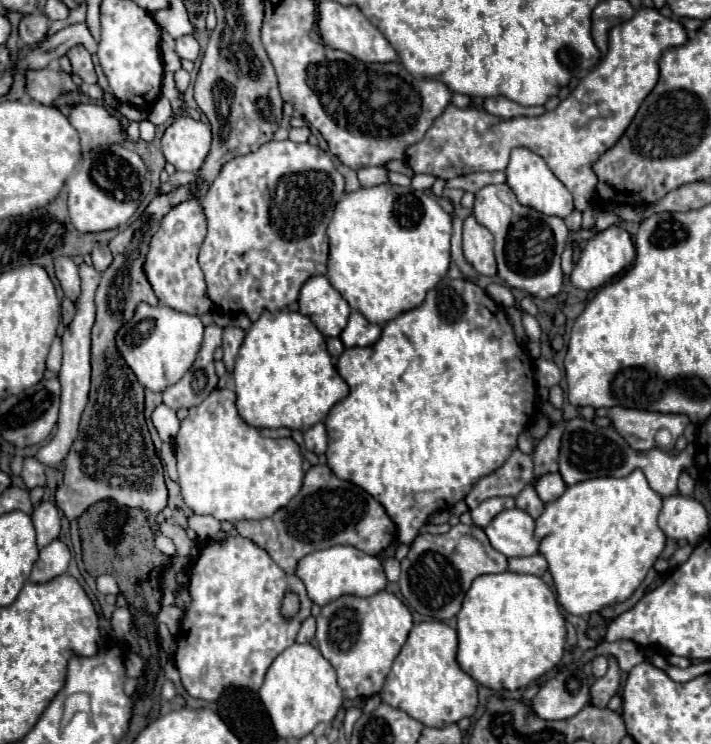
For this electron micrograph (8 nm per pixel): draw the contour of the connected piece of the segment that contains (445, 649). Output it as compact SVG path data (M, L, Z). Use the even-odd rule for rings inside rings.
M438 620L416 624L400 654L396 656L386 684L380 692L380 700L406 712L410 718L422 722L428 728L444 728L462 718L474 714L478 706L476 682L464 674L456 662L456 630Z

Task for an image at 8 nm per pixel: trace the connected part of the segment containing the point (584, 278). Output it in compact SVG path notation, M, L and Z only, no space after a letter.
M610 226L608 230L600 232L596 238L588 240L586 248L580 252L580 260L572 270L570 282L582 290L596 290L606 282L610 282L614 276L618 276L622 270L626 270L634 262L634 258L636 258L636 250L630 234L620 226Z

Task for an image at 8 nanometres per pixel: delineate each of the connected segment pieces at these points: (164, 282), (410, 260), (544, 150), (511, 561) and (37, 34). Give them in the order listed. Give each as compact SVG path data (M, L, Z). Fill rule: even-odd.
M198 200L182 202L170 210L170 214L162 220L160 230L150 241L149 252L144 262L144 273L160 300L178 312L186 314L204 314L212 310L212 304L206 298L206 284L202 270L198 266L198 248L206 238L206 222Z
M380 184L350 192L338 202L328 224L328 238L328 280L352 310L384 326L398 314L420 306L426 292L446 276L452 218L422 190Z
M640 8L634 18L610 30L604 62L582 78L556 110L538 118L518 116L494 122L494 116L488 112L476 108L460 110L448 104L426 136L404 152L406 162L416 174L432 174L448 180L472 172L504 170L510 150L524 146L548 162L554 176L572 192L576 210L584 212L594 204L592 186L596 186L596 174L592 174L592 162L620 138L642 100L656 86L662 50L680 46L686 40L688 36L680 22L664 18L656 8Z
M542 554L528 556L528 558L508 558L508 570L510 572L520 572L520 574L536 574L542 576L546 572L548 564Z
M28 14L20 20L18 32L24 44L36 44L40 40L46 38L46 30L48 30L50 20L44 14Z

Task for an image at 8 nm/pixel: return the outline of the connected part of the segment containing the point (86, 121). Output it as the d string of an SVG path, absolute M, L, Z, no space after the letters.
M74 104L70 106L68 120L80 134L82 154L102 144L122 144L128 140L122 122L102 104Z

